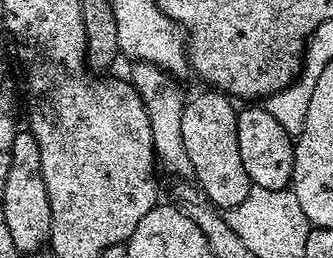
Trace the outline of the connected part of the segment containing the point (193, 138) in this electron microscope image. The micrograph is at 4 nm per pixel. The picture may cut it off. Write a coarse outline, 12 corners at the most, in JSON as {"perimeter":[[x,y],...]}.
{"perimeter":[[204,90],[184,106],[182,140],[213,207],[248,196],[237,109]]}

